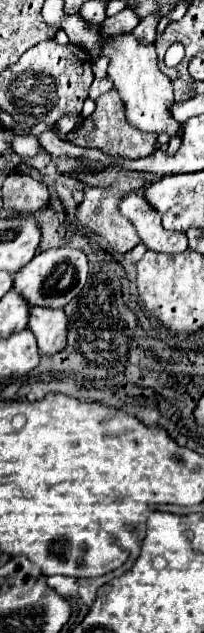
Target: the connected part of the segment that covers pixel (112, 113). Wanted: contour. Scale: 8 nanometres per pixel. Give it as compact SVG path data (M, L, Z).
M110 90L96 100L96 110L92 112L92 116L88 116L84 120L82 132L78 132L78 136L74 136L74 140L70 140L70 142L78 144L78 146L86 146L86 148L100 148L108 154L136 160L136 158L146 158L154 152L156 134L144 134L144 132L138 132L136 128L130 128L130 124L126 124L124 104L122 104L118 92Z

